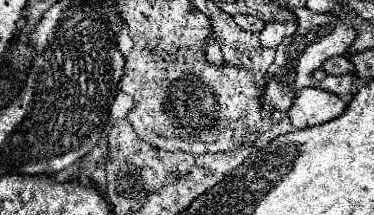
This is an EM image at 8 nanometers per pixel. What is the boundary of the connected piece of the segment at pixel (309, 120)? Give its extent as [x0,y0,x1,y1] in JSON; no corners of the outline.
[288,89,346,129]

